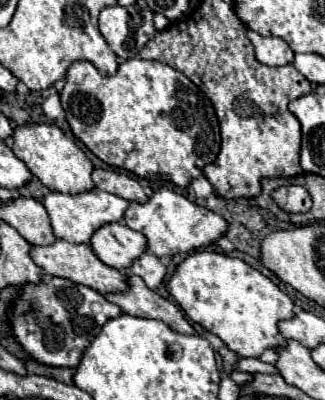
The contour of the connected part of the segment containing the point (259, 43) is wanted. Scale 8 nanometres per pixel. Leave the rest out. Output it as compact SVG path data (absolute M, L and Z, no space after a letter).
M246 27L246 35L256 51L256 59L264 65L288 65L294 59L294 51L280 37L262 37Z

